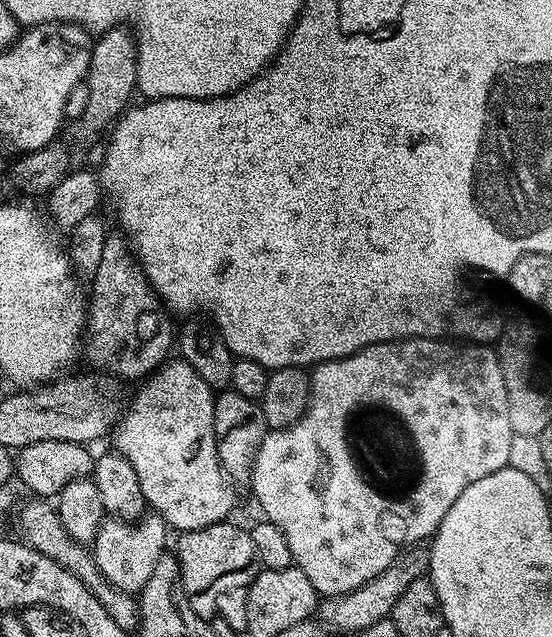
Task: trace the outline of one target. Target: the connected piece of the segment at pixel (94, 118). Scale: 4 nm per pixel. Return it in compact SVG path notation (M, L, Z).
M127 27L112 28L95 37L86 83L88 97L86 110L71 125L72 132L80 140L92 140L105 128L111 129L116 121L128 111L137 95L138 62L136 61L136 37Z

